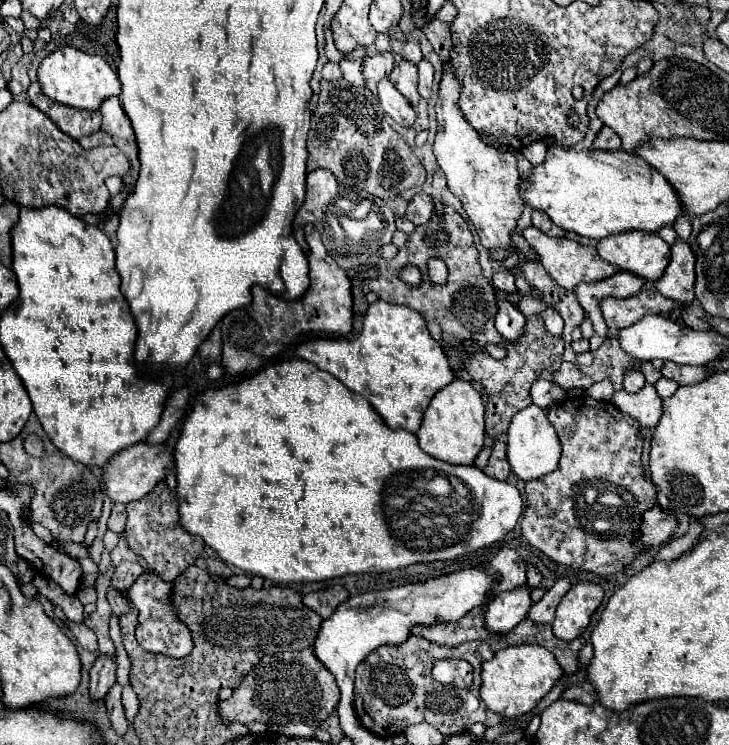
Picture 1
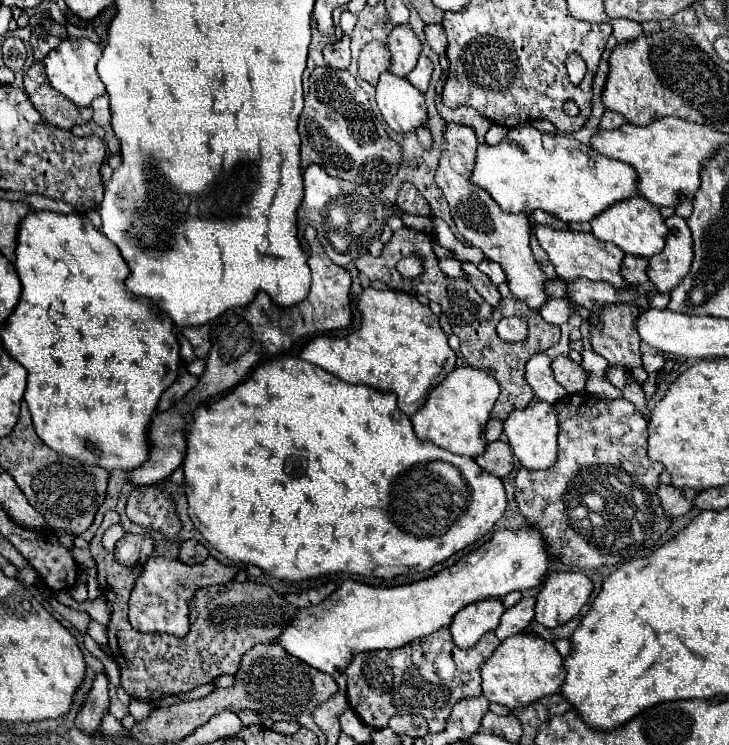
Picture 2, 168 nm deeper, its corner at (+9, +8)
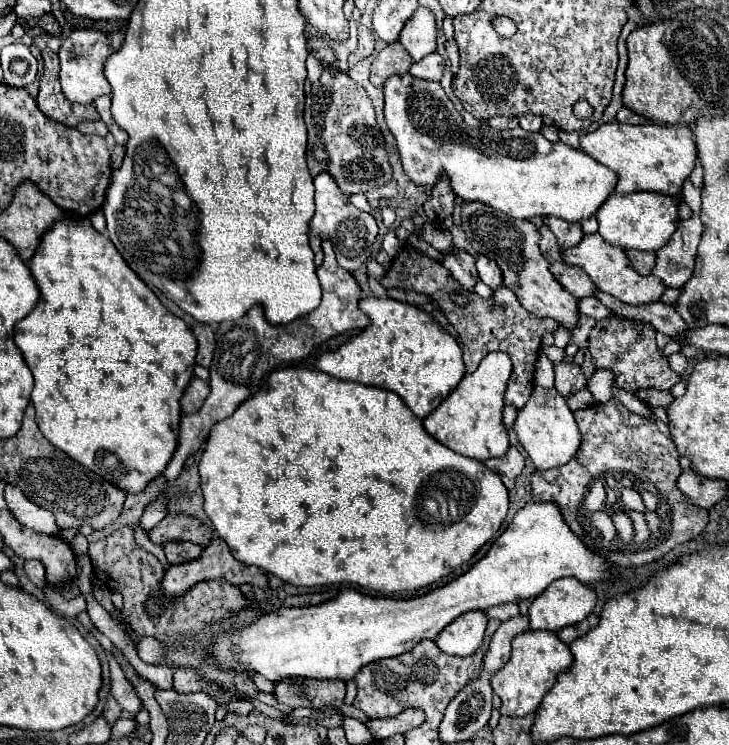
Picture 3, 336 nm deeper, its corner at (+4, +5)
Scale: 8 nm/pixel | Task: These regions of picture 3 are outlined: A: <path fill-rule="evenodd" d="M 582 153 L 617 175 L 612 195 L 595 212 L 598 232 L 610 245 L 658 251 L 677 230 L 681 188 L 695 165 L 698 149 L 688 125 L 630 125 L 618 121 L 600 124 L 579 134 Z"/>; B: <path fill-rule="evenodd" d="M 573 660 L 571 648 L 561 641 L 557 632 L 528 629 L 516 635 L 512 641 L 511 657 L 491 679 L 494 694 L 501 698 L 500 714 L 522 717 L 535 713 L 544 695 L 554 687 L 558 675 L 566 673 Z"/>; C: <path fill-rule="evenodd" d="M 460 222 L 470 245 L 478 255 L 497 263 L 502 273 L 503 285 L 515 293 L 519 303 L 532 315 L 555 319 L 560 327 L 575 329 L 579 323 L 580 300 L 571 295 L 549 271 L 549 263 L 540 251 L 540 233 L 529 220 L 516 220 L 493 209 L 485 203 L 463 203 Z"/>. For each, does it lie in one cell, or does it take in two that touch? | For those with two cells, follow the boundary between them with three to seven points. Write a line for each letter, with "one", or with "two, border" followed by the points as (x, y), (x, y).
A: two, border (612, 194), (652, 190), (679, 197)
B: one
C: one

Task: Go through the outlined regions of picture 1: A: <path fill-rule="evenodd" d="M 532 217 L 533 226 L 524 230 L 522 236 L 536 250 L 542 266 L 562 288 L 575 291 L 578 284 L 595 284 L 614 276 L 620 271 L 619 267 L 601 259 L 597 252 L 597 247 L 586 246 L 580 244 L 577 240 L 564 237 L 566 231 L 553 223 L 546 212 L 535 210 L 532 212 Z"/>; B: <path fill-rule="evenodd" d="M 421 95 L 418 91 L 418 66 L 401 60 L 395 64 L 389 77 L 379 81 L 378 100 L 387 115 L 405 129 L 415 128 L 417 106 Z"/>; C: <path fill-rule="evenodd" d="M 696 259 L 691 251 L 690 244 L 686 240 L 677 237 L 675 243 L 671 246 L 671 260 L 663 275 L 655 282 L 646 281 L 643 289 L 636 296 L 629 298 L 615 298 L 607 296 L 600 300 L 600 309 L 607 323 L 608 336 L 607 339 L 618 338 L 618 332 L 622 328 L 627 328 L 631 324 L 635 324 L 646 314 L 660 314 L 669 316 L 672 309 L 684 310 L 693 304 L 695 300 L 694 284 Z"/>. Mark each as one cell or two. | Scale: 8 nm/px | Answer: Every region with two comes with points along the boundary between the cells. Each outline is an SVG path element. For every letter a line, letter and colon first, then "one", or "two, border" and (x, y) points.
A: two, border (533, 226), (549, 236), (563, 237)
B: two, border (388, 77), (392, 85), (414, 106)
C: two, border (654, 283), (654, 287), (660, 293), (677, 302), (683, 309)

